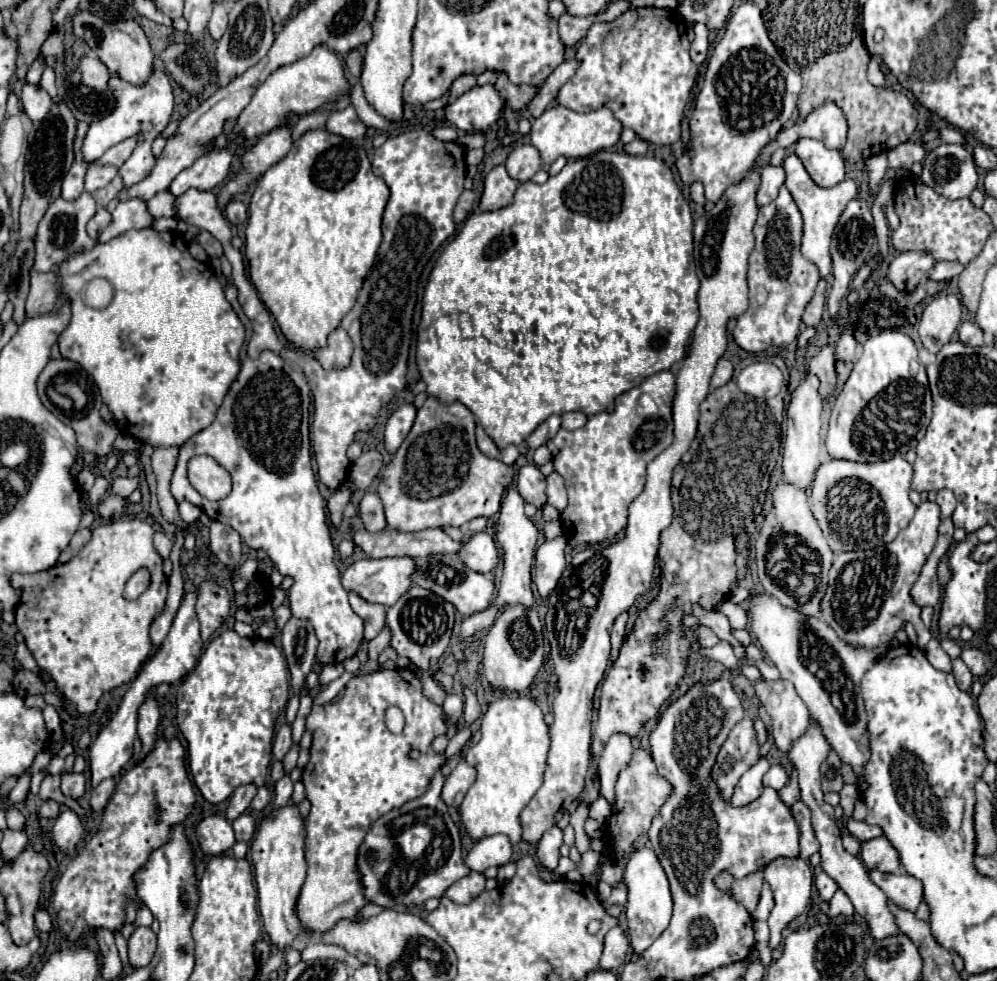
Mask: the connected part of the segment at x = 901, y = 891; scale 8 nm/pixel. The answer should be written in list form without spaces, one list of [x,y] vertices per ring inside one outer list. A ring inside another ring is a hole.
[[[878,870],[870,872],[870,880],[882,888],[882,892],[904,910],[918,910],[922,902],[922,882],[910,874],[884,874]]]

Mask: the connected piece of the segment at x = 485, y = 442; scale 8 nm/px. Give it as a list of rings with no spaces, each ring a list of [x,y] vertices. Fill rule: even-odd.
[[[476,424],[476,442],[478,442],[478,448],[490,456],[490,458],[500,458],[500,450],[498,446],[494,444],[494,440],[484,432],[484,428],[480,424]]]

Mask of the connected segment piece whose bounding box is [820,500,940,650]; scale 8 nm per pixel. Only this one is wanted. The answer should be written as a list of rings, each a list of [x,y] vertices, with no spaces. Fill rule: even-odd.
[[[924,500],[910,524],[888,544],[872,550],[842,552],[834,558],[828,572],[828,588],[820,602],[820,618],[850,646],[876,650],[890,648],[894,634],[904,626],[906,618],[914,621],[916,645],[924,648],[932,634],[920,619],[921,608],[914,602],[910,590],[920,576],[924,562],[934,550],[940,526],[940,508],[934,502]]]

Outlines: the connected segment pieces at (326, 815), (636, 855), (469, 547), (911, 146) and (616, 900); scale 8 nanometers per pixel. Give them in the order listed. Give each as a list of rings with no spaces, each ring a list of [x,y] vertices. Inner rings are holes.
[[[378,670],[362,678],[352,678],[344,692],[328,704],[312,706],[310,714],[306,716],[306,730],[312,732],[312,748],[310,748],[310,762],[304,768],[302,782],[306,786],[306,798],[310,800],[312,808],[306,818],[306,862],[308,862],[308,876],[300,890],[296,902],[296,914],[300,924],[310,934],[326,934],[336,926],[340,920],[362,920],[360,910],[370,904],[364,896],[362,874],[358,870],[358,848],[364,842],[366,832],[370,826],[384,814],[394,808],[404,806],[406,802],[422,796],[432,780],[436,768],[444,762],[444,756],[434,754],[430,742],[448,732],[446,718],[442,706],[428,700],[422,692],[422,682],[416,672],[412,670]],[[390,706],[398,706],[404,712],[406,726],[402,734],[392,734],[384,726],[384,712]],[[410,750],[418,750],[418,758],[410,758]]]
[[[650,848],[634,850],[628,858],[624,880],[628,886],[628,904],[626,904],[626,916],[628,916],[628,932],[630,932],[630,946],[634,954],[642,954],[666,928],[672,916],[672,896],[668,888],[668,878]]]
[[[478,532],[466,542],[464,548],[460,550],[460,558],[464,560],[464,564],[470,570],[480,572],[480,574],[490,574],[500,564],[500,554],[498,554],[496,542],[486,532]]]
[[[904,142],[904,144],[898,144],[886,152],[888,166],[894,170],[898,170],[898,168],[910,170],[910,166],[914,162],[922,162],[924,156],[926,156],[926,150],[920,142]]]
[[[623,886],[614,887],[608,900],[601,902],[604,909],[612,904],[618,904],[619,906],[625,906],[627,902],[627,889]]]

